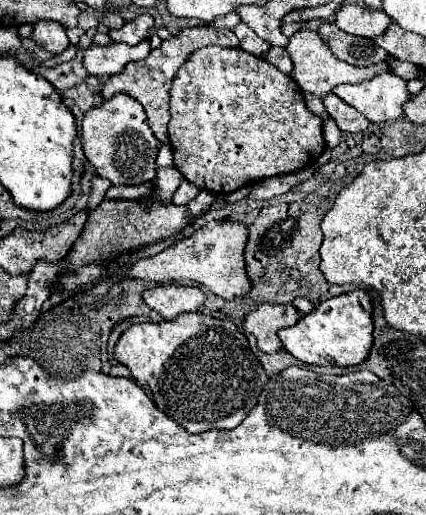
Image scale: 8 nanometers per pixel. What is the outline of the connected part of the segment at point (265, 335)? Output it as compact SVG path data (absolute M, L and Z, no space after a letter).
M260 304L254 312L250 312L244 320L244 328L252 332L258 340L258 348L266 354L274 354L282 348L278 338L278 330L286 326L294 326L298 322L298 310L292 304Z

